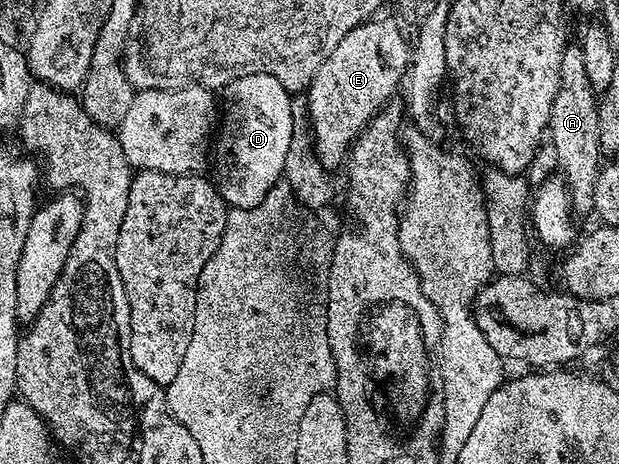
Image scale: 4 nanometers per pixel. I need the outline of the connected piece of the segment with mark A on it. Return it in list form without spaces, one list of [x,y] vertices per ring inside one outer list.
[[[569,44],[562,54],[559,86],[547,125],[557,146],[556,171],[567,186],[571,210],[577,216],[594,211],[596,176],[601,168],[597,118],[597,98],[585,75],[583,50],[577,44]]]

